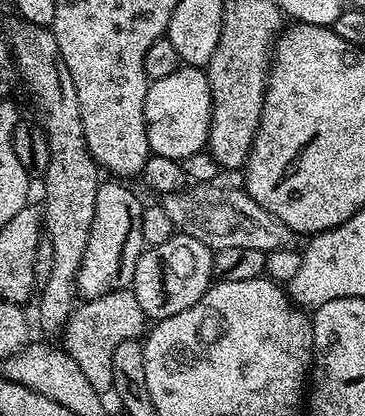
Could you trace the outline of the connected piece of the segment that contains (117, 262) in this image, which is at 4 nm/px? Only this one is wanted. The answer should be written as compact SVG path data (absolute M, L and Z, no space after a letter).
M121 181L102 182L95 197L95 217L91 221L91 235L87 253L77 270L77 294L82 300L103 297L112 291L126 290L135 277L135 265L145 247L143 241L143 203Z

